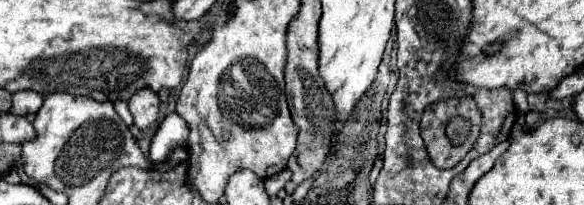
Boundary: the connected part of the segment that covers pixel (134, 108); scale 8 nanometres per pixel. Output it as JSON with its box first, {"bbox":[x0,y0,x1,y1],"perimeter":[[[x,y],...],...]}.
{"bbox":[128,89,160,131],"perimeter":[[[140,89],[130,97],[128,109],[130,109],[132,117],[134,117],[134,125],[140,131],[148,129],[156,121],[158,105],[160,105],[160,99],[152,89]]]}

